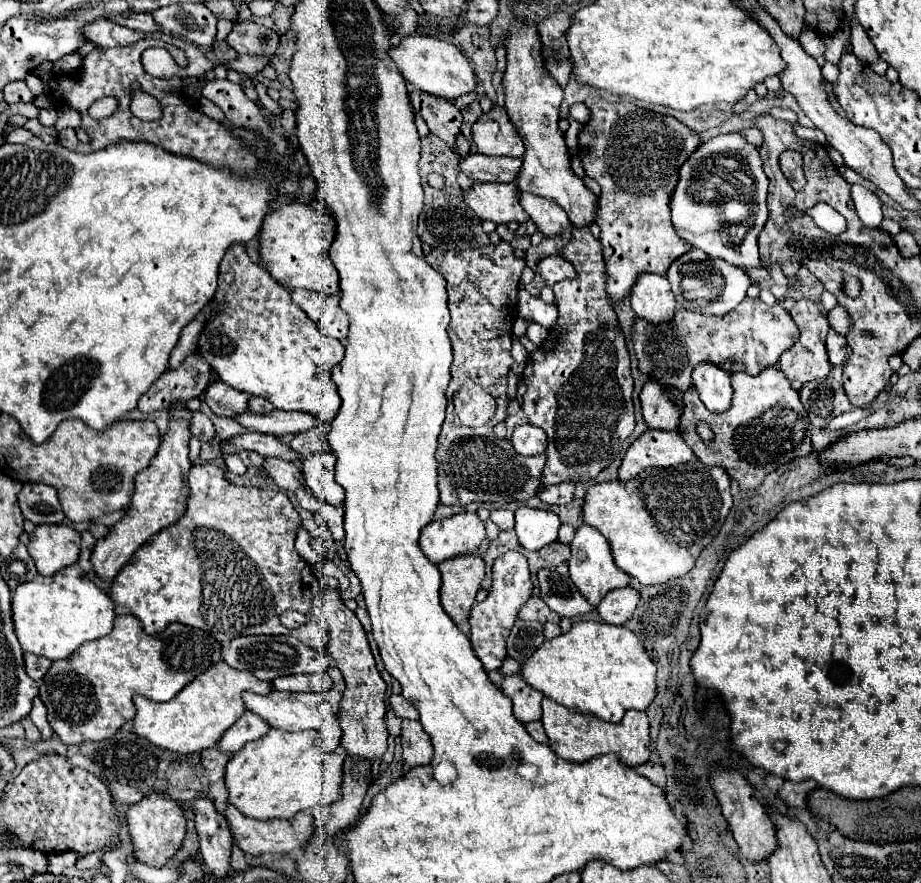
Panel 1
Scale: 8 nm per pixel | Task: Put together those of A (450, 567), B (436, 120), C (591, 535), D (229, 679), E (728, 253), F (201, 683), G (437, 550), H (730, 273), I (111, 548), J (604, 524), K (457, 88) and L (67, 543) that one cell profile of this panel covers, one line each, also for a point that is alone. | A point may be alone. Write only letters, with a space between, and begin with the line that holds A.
A
B
C
D F
E
G
H
I
J
K
L

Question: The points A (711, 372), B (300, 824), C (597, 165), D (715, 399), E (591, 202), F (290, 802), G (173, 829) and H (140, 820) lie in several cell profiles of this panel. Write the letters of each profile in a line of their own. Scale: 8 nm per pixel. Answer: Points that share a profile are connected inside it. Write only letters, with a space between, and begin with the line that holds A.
A D
B
C
E
F
G H

